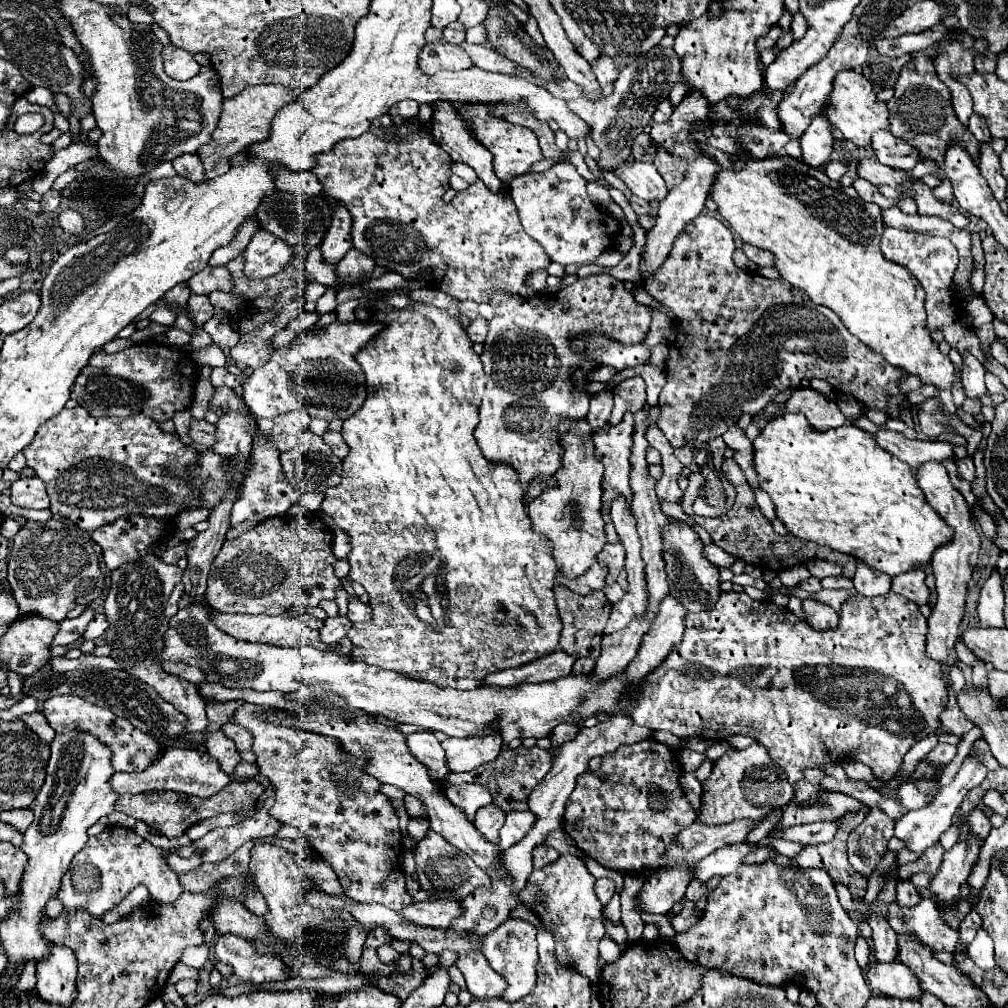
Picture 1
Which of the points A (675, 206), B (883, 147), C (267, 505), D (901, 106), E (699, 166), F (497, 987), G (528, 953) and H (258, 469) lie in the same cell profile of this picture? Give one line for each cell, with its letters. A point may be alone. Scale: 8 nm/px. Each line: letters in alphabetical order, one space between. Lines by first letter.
A E
B
C H
D
F
G

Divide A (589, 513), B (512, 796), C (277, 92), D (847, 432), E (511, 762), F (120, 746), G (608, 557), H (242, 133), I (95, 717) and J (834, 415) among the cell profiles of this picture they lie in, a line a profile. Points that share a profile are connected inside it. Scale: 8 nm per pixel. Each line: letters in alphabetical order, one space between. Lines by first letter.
A
B E
C H
D
F I
G
J

